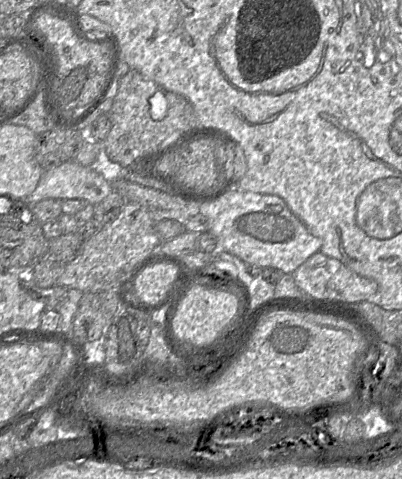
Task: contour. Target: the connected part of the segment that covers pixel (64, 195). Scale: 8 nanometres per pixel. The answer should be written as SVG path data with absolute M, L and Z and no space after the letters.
M68 160L56 167L44 170L36 189L27 200L36 204L45 199L80 199L97 205L112 191L113 184L106 180L102 174L90 166L83 166L75 160Z

